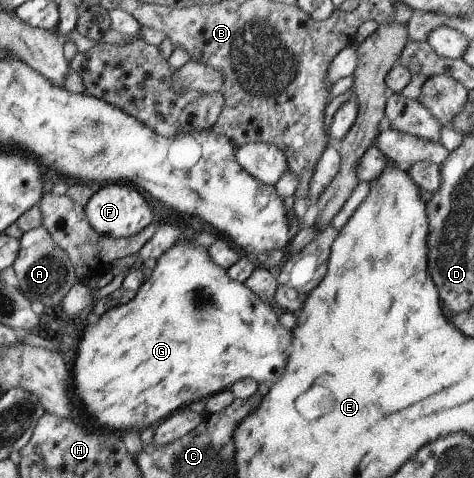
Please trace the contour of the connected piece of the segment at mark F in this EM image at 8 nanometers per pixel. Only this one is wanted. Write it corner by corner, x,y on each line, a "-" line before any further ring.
125,183
101,184
85,203
84,213
89,226
100,235
111,238
127,238
143,230
151,222
153,214
141,194

